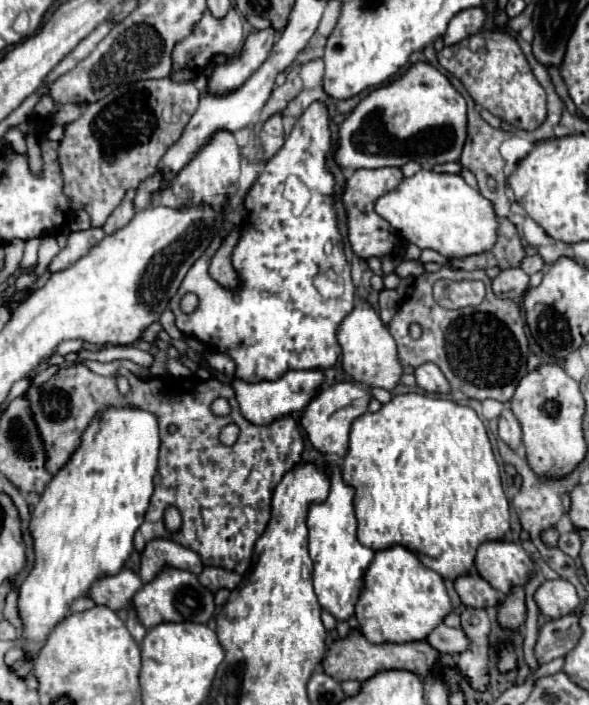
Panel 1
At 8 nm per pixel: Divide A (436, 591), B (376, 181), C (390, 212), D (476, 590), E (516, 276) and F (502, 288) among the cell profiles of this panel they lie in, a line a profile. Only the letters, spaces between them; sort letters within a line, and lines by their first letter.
A
B
C
D
E F

